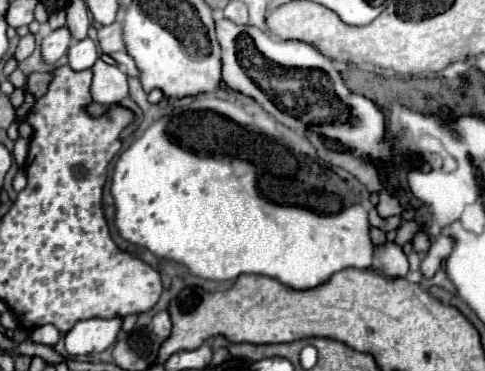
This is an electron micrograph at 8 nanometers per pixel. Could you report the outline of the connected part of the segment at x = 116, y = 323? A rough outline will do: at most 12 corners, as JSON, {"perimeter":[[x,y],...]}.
{"perimeter":[[85,319],[65,335],[69,355],[105,351],[121,319]]}

